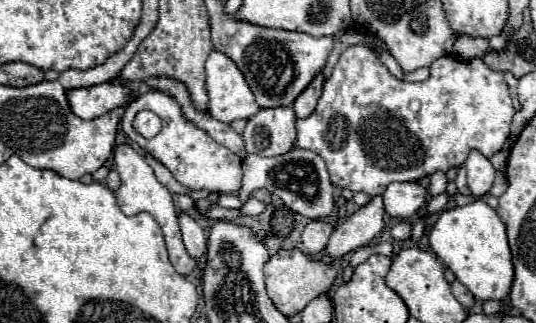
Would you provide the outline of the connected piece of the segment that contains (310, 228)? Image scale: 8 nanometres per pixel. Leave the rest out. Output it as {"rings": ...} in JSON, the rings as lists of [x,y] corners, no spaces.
{"rings":[[[310,220],[302,232],[302,246],[304,246],[304,252],[306,254],[316,254],[320,252],[326,244],[328,244],[328,238],[332,234],[334,226],[332,222],[328,220]]]}

